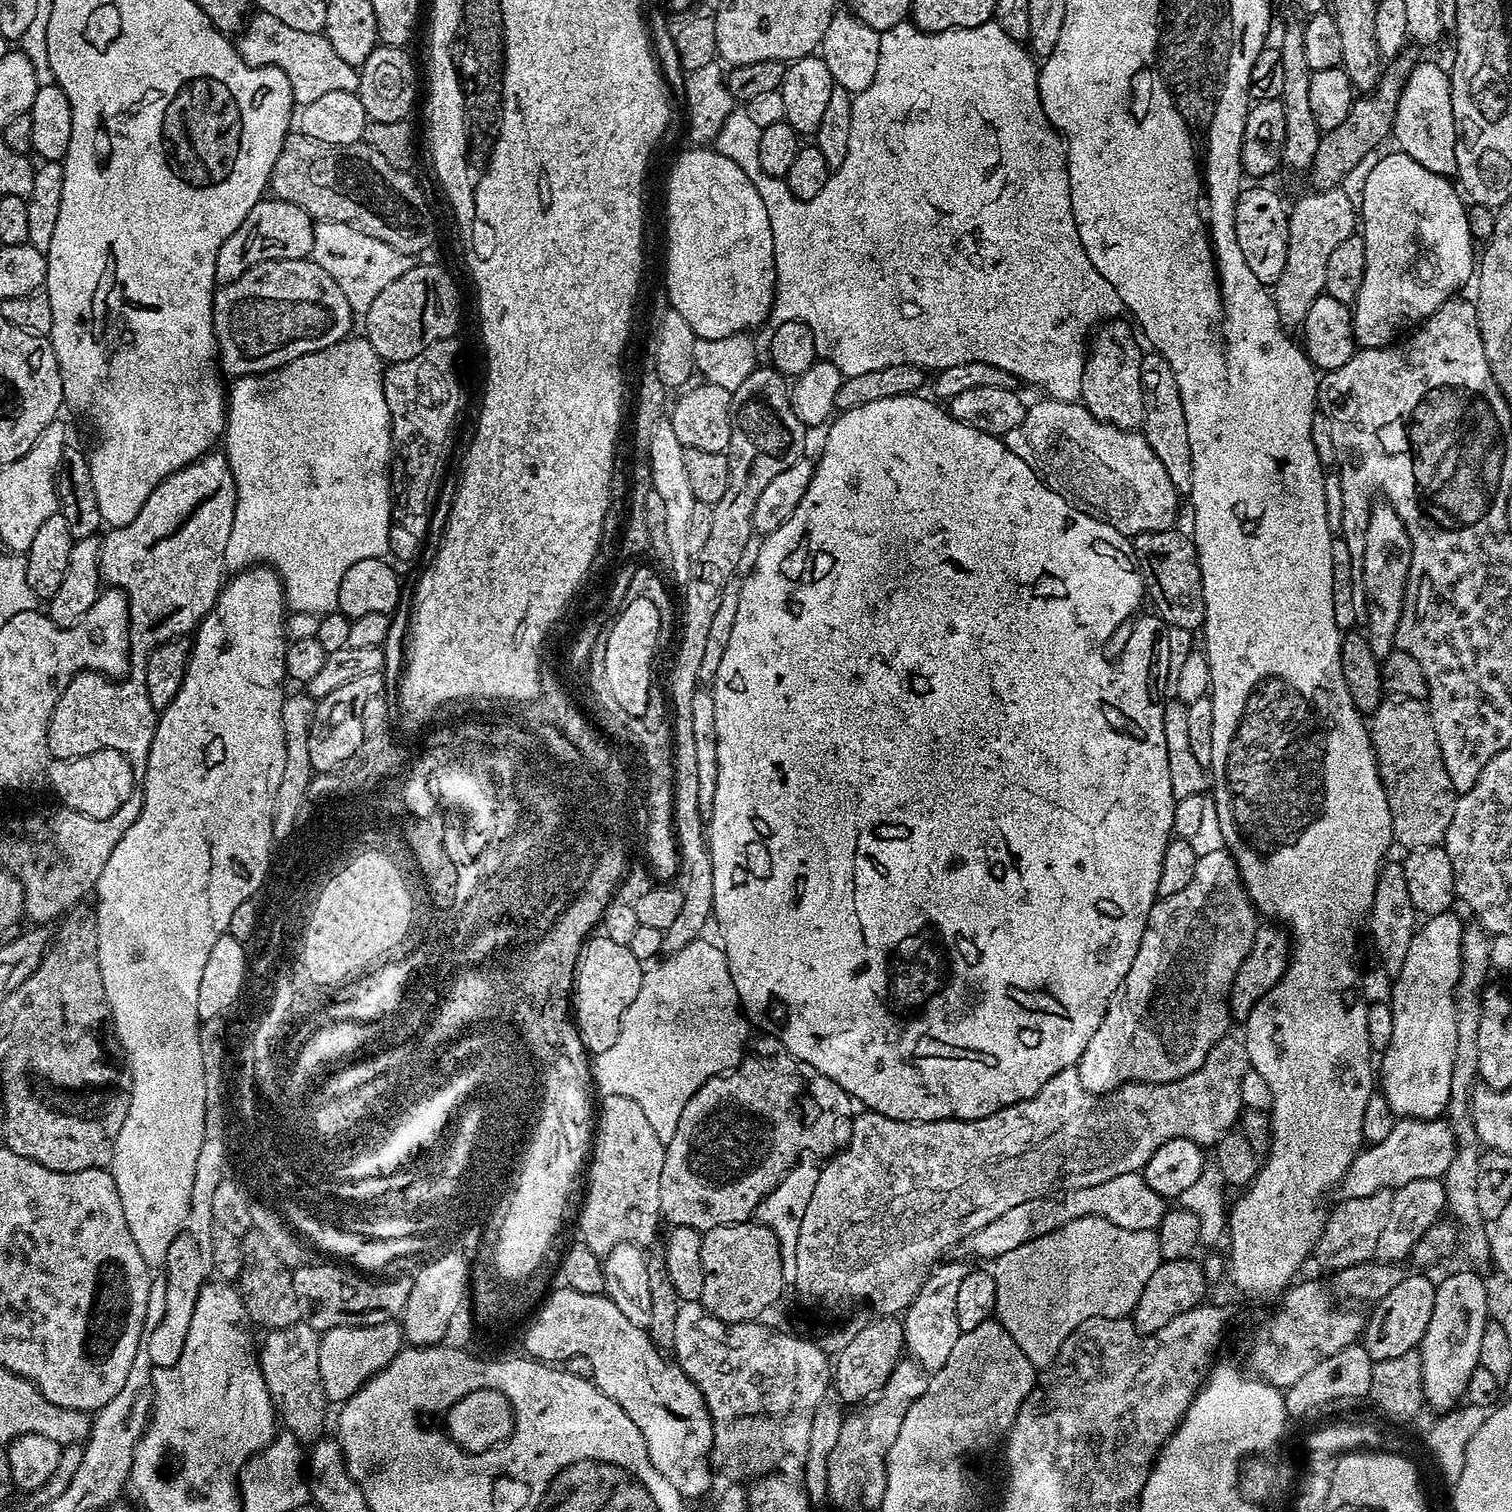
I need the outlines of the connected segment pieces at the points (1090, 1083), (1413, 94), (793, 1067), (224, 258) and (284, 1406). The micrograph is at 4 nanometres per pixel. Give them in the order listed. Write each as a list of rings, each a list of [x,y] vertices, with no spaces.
[[[1220,849],[1212,851],[1211,854],[1197,857],[1190,883],[1179,894],[1170,894],[1170,898],[1157,899],[1156,904],[1150,910],[1146,930],[1142,934],[1142,946],[1138,946],[1138,955],[1134,957],[1134,966],[1130,966],[1130,974],[1126,974],[1122,986],[1118,986],[1118,990],[1110,998],[1108,1009],[1102,1018],[1102,1026],[1098,1026],[1098,1030],[1094,1030],[1094,1038],[1090,1038],[1090,1046],[1086,1046],[1079,1064],[1075,1067],[1077,1074],[1082,1078],[1082,1086],[1086,1086],[1088,1092],[1093,1092],[1097,1096],[1112,1092],[1115,1088],[1122,1087],[1123,1084],[1174,1082],[1178,1078],[1186,1078],[1186,1074],[1198,1070],[1198,1066],[1202,1066],[1202,1062],[1206,1062],[1206,1054],[1210,1054],[1214,1045],[1224,1036],[1229,1035],[1228,995],[1232,989],[1234,978],[1238,974],[1238,968],[1242,966],[1246,954],[1250,954],[1250,946],[1254,946],[1257,927],[1257,910],[1253,906],[1251,898],[1248,897],[1248,891],[1244,888],[1240,871],[1231,852]]]
[[[1417,63],[1402,90],[1402,98],[1396,103],[1396,117],[1392,123],[1395,147],[1404,152],[1418,166],[1434,170],[1434,174],[1452,178],[1456,174],[1456,131],[1454,130],[1454,110],[1452,109],[1452,82],[1447,71],[1436,64]]]
[[[779,1044],[769,1045],[772,1056],[741,1060],[732,1071],[706,1081],[686,1102],[662,1162],[660,1210],[669,1225],[690,1226],[703,1234],[714,1230],[714,1226],[743,1224],[797,1162],[807,1156],[835,1157],[850,1142],[854,1101],[848,1092],[826,1074],[818,1074],[814,1066],[790,1056]]]
[[[265,198],[257,202],[254,210],[242,218],[242,226],[226,238],[222,250],[218,250],[216,259],[216,282],[217,285],[229,284],[246,270],[254,265],[271,260],[303,260],[311,257],[314,238],[316,237],[316,224],[302,206],[294,206],[294,202]]]
[[[299,1322],[284,1329],[269,1331],[259,1349],[260,1369],[270,1390],[272,1405],[276,1407],[279,1423],[294,1434],[301,1445],[308,1446],[321,1439],[324,1419],[328,1416],[330,1401],[324,1393],[322,1374],[318,1370],[318,1350],[321,1333],[306,1323]]]

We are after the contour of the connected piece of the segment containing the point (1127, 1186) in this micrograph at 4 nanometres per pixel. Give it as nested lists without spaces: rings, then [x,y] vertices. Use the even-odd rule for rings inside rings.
[[[1140,1172],[1118,1174],[1118,1178],[1098,1182],[1098,1186],[1078,1187],[1074,1190],[1052,1193],[1042,1198],[1032,1198],[1027,1202],[1022,1202],[1021,1205],[1012,1206],[1001,1217],[966,1237],[958,1245],[958,1252],[964,1258],[974,1256],[990,1262],[1001,1257],[1002,1254],[1016,1250],[1026,1242],[1033,1241],[1034,1238],[1044,1237],[1084,1217],[1097,1216],[1106,1222],[1114,1222],[1114,1226],[1122,1226],[1122,1230],[1156,1232],[1164,1218],[1166,1211],[1164,1204],[1166,1204],[1165,1197],[1160,1196],[1158,1190],[1152,1190]]]

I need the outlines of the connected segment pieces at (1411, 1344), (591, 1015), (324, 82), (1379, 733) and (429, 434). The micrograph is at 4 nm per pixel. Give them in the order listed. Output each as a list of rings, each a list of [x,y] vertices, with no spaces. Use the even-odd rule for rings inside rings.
[[[1422,1272],[1409,1273],[1390,1290],[1390,1294],[1386,1294],[1386,1298],[1379,1300],[1371,1309],[1372,1317],[1367,1317],[1362,1343],[1373,1362],[1398,1358],[1401,1354],[1419,1349],[1420,1340],[1426,1334],[1426,1326],[1430,1326],[1430,1314],[1434,1314],[1436,1297],[1435,1281],[1426,1276]]]
[[[593,934],[584,941],[576,959],[576,968],[570,973],[570,1008],[584,1049],[589,1054],[610,1050],[610,1046],[614,1046],[622,1014],[626,1014],[626,1006],[630,1006],[630,1002],[638,998],[645,971],[645,965],[631,953],[627,944],[613,942],[602,934]]]
[[[257,11],[239,33],[235,46],[250,67],[272,66],[283,70],[286,78],[290,78],[292,98],[297,105],[314,102],[322,98],[322,94],[330,94],[334,90],[356,92],[359,89],[359,71],[339,57],[327,36],[319,32],[306,34],[302,30],[293,30],[286,26],[286,22],[274,18],[274,14]]]
[[[1409,696],[1381,700],[1370,716],[1370,735],[1392,815],[1393,841],[1404,850],[1443,845],[1458,794],[1450,786],[1450,774],[1446,774],[1446,762],[1442,762],[1427,703]]]
[[[459,339],[434,342],[406,362],[388,364],[384,393],[392,419],[392,525],[388,547],[400,560],[412,560],[428,536],[428,523],[440,496],[440,483],[452,456],[452,431],[460,416]]]

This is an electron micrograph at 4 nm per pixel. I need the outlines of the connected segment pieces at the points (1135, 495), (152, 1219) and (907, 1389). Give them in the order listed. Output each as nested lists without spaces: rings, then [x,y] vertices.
[[[1040,398],[1033,408],[1031,405],[1025,411],[1022,422],[1018,422],[1018,426],[1014,426],[1014,430],[1007,432],[1002,439],[1005,446],[1018,454],[1018,458],[1022,458],[1022,462],[1026,462],[1026,466],[1030,466],[1030,470],[1034,470],[1046,486],[1094,518],[1114,526],[1114,530],[1123,536],[1131,538],[1143,532],[1161,532],[1177,523],[1182,492],[1171,482],[1166,467],[1150,448],[1143,431],[1108,424],[1090,414],[1090,410],[1080,402]]]
[[[253,566],[245,568],[242,572],[237,572],[225,583],[220,590],[220,597],[216,599],[216,605],[208,611],[204,621],[194,633],[192,640],[192,657],[188,660],[187,674],[184,676],[182,690],[174,696],[174,702],[170,702],[170,706],[166,706],[158,716],[156,721],[156,729],[154,730],[154,742],[150,746],[150,754],[146,762],[146,774],[142,781],[144,789],[144,801],[142,802],[142,810],[140,816],[134,822],[134,826],[130,826],[130,830],[126,830],[126,834],[122,834],[122,838],[118,842],[118,846],[114,846],[114,850],[110,854],[110,858],[106,862],[105,869],[98,878],[94,889],[94,897],[96,900],[94,907],[96,909],[96,917],[98,918],[98,966],[102,970],[102,986],[106,990],[106,998],[108,999],[108,1011],[110,1013],[110,1024],[114,1029],[114,1035],[120,1045],[120,1051],[123,1059],[128,1060],[128,1072],[132,1075],[132,1084],[130,1083],[130,1095],[128,1097],[128,1113],[126,1114],[126,1122],[122,1122],[122,1130],[116,1139],[116,1150],[112,1154],[112,1162],[110,1171],[114,1182],[118,1186],[118,1198],[122,1198],[122,1210],[126,1210],[126,1226],[130,1226],[130,1234],[134,1234],[134,1242],[138,1245],[138,1251],[142,1254],[142,1258],[147,1262],[149,1269],[156,1270],[166,1262],[166,1254],[170,1250],[170,1242],[174,1242],[174,1238],[180,1232],[184,1220],[188,1217],[188,1208],[192,1204],[192,1187],[194,1186],[194,1166],[198,1162],[198,1149],[202,1147],[202,1134],[204,1133],[204,1115],[206,1114],[206,1086],[204,1085],[202,1050],[199,1048],[200,1027],[202,1021],[198,1014],[198,982],[202,982],[202,970],[206,967],[206,958],[210,958],[210,950],[214,950],[214,942],[218,942],[218,938],[222,938],[228,931],[230,926],[230,918],[233,917],[234,910],[242,902],[253,899],[255,893],[252,888],[255,884],[260,884],[260,875],[262,869],[266,867],[266,858],[268,857],[268,830],[272,827],[272,819],[276,813],[276,799],[278,798],[278,790],[282,786],[282,773],[286,770],[286,758],[288,757],[288,743],[284,737],[284,727],[282,726],[282,706],[286,695],[286,652],[288,644],[284,640],[284,612],[286,613],[286,601],[284,599],[284,585],[280,582],[280,575],[273,572],[267,566]]]
[[[911,1358],[901,1359],[900,1363],[894,1366],[890,1378],[886,1378],[886,1386],[876,1393],[871,1400],[853,1407],[847,1413],[842,1422],[842,1431],[838,1433],[838,1443],[828,1459],[828,1495],[829,1501],[833,1500],[840,1508],[848,1508],[861,1500],[866,1507],[872,1510],[879,1509],[884,1491],[886,1490],[886,1458],[890,1454],[890,1446],[898,1438],[898,1430],[902,1430],[902,1421],[905,1420],[910,1406],[926,1394],[929,1373],[920,1364]]]

